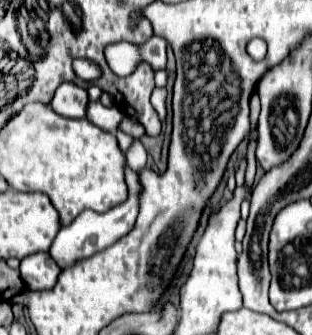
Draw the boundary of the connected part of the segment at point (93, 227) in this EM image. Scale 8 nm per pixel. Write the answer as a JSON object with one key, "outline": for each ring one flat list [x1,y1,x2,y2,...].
{"outline":[[125,166,125,184,129,186,129,198,123,204,119,204,113,210,103,212,103,214,85,210,69,226,59,230,59,234,55,236,55,240,49,248,49,254,61,268,67,268,67,266,75,264,75,260,83,260,83,258,95,254,97,250,103,250,103,248,115,244,119,238,123,238,133,228,137,212,139,212,139,208,137,208,139,206,139,180,137,180,137,172,133,172,129,166]]}

